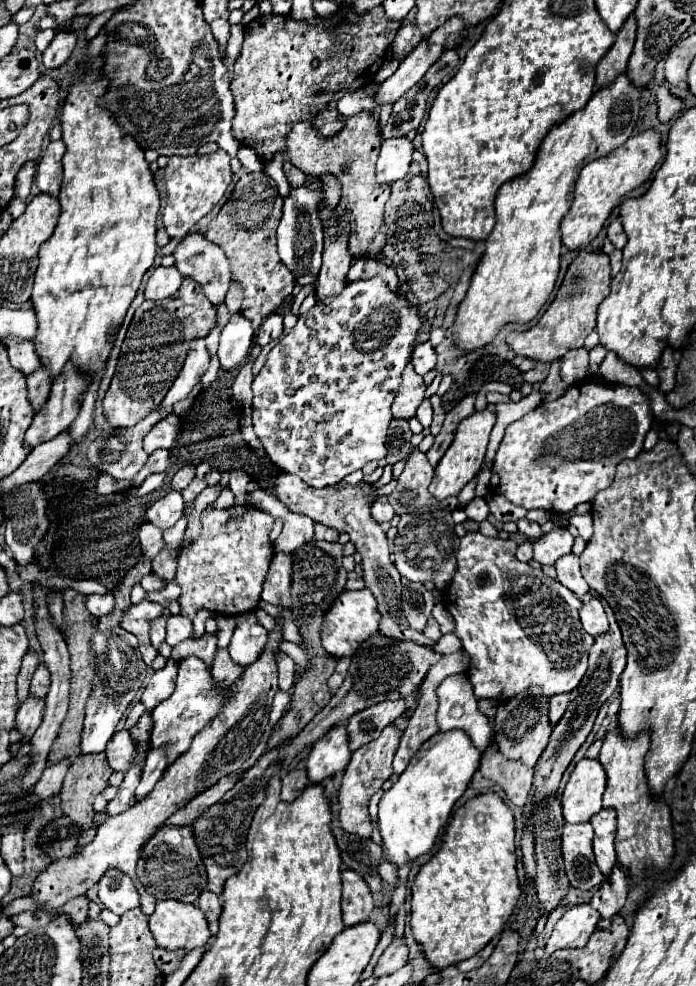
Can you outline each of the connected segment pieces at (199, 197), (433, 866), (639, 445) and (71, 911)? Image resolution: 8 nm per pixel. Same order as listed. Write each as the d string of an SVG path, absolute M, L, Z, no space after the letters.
M217 150L213 154L191 154L191 156L171 156L167 166L163 168L165 172L165 188L167 188L167 204L163 208L163 224L165 230L171 238L185 238L189 230L203 218L207 216L217 202L223 198L233 172L229 168L231 156L225 150Z
M491 792L467 800L453 814L453 820L449 822L441 840L441 848L419 870L411 892L411 930L415 940L423 946L423 954L429 964L433 964L435 968L445 968L477 954L491 938L495 938L503 930L521 894L517 880L515 822L511 808Z
M587 380L571 384L555 402L541 402L533 412L505 428L505 436L497 448L491 472L491 490L505 496L515 506L527 510L541 508L547 512L569 512L581 502L591 502L595 494L613 480L615 466L623 458L635 458L643 450L645 434L653 422L651 400L645 392L625 384L607 384L603 380Z
M81 894L81 896L77 896L77 898L71 898L65 906L61 906L59 912L69 914L71 920L73 920L73 924L83 924L83 922L89 920L89 916L87 916L89 904L91 904L89 896L87 896L87 894Z

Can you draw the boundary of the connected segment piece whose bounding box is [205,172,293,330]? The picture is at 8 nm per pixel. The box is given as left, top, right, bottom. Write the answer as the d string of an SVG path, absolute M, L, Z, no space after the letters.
M265 172L243 174L235 184L233 194L221 206L219 214L211 220L205 238L225 252L231 262L231 274L243 284L245 298L241 304L241 314L251 320L257 330L263 320L277 310L277 306L293 290L293 274L277 256L277 222L281 218L283 198L277 192L277 184Z

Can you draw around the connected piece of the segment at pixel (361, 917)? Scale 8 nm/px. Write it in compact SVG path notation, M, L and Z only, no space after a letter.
M343 870L343 922L345 926L361 924L375 908L371 890L361 874L355 870Z

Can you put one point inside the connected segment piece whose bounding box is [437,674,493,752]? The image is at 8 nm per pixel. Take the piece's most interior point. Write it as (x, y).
(458, 708)

